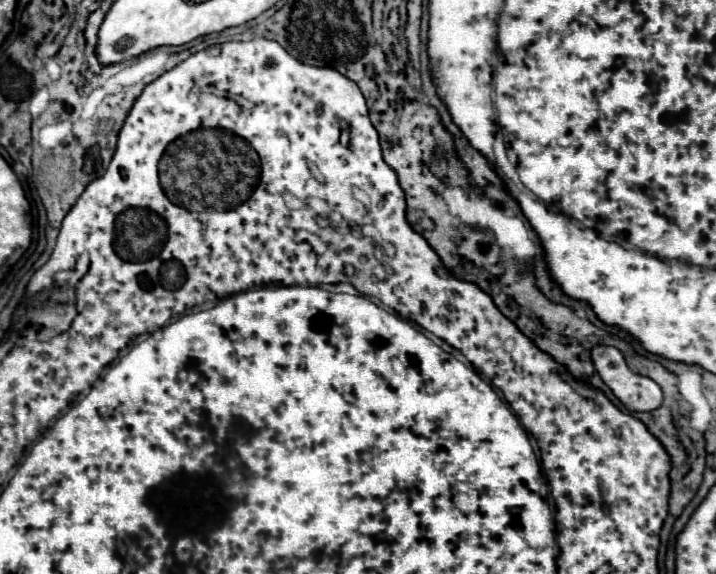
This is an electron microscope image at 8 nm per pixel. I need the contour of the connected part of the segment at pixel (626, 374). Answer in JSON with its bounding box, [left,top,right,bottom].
[592,346,662,412]

